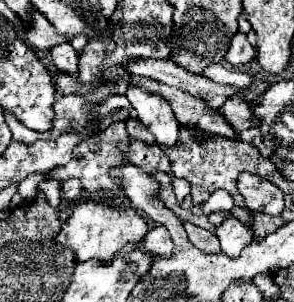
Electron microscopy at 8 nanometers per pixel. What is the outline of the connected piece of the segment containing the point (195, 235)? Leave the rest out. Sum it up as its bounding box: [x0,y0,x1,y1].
[183,222,221,254]

